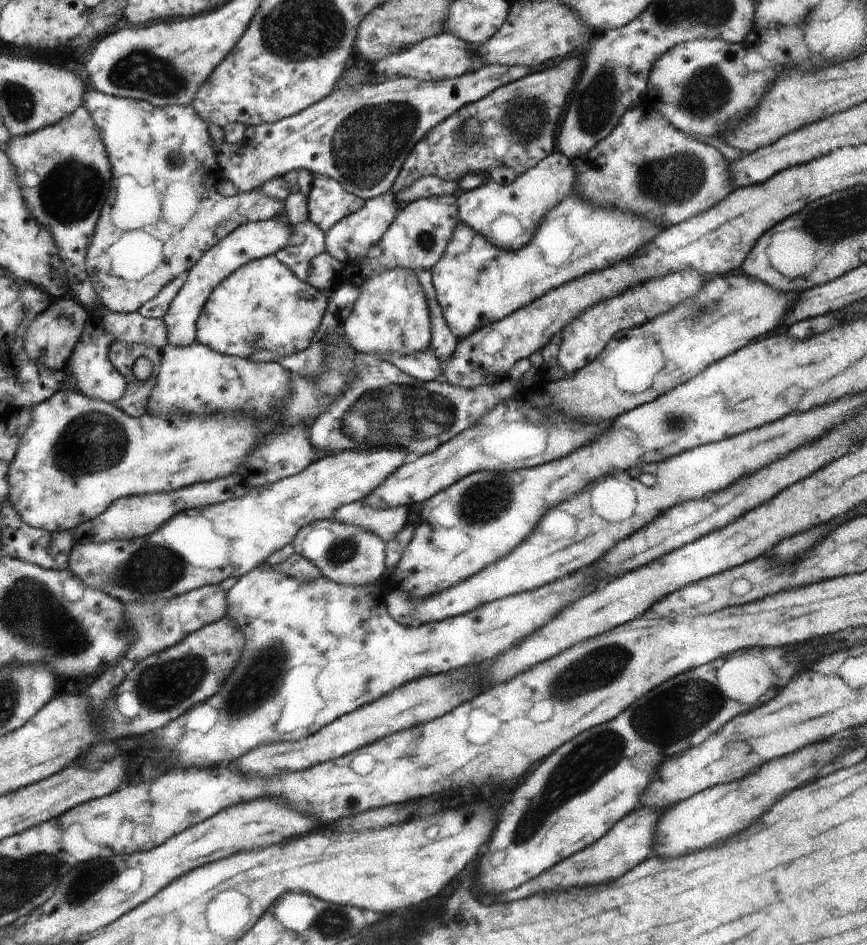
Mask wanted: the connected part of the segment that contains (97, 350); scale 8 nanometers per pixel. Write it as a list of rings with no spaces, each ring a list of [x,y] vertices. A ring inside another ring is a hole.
[[[100,314],[90,315],[80,342],[73,352],[73,357],[68,360],[66,380],[62,384],[72,384],[86,396],[114,404],[124,394],[127,382],[109,359],[109,348],[112,342],[114,338],[107,331],[102,316]]]

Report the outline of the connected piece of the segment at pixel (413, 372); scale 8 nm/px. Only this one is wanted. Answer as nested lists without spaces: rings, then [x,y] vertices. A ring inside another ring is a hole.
[[[433,349],[401,357],[390,355],[386,361],[397,366],[400,371],[422,382],[441,379],[441,366],[436,355],[433,354]]]

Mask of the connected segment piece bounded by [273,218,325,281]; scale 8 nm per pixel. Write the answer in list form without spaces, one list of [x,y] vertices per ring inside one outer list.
[[[312,219],[291,225],[288,242],[273,255],[300,280],[306,281],[309,260],[325,250],[325,234]]]

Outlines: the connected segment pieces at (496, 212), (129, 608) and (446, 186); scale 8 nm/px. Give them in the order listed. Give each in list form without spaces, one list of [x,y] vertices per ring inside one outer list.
[[[556,149],[536,166],[517,175],[514,182],[508,184],[505,182],[501,185],[490,178],[484,186],[462,192],[457,198],[461,222],[467,224],[487,240],[492,240],[490,232],[492,221],[502,214],[510,214],[522,222],[528,235],[533,235],[538,225],[544,219],[549,218],[551,210],[571,194],[576,182],[574,179],[576,171],[572,169],[571,164],[571,159]]]
[[[206,585],[192,589],[177,597],[157,601],[126,603],[126,622],[135,632],[136,640],[130,644],[126,658],[135,662],[161,650],[170,648],[203,626],[224,618],[227,614],[227,592],[220,585]]]
[[[430,175],[415,180],[408,188],[400,191],[395,197],[402,206],[416,199],[454,195],[454,192],[458,189],[458,182],[445,181],[437,176]]]

